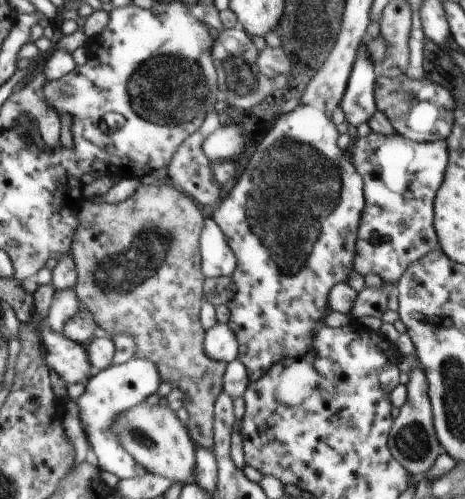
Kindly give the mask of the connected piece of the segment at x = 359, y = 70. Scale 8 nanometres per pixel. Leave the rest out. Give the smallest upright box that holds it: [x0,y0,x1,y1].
[340,40,378,127]

